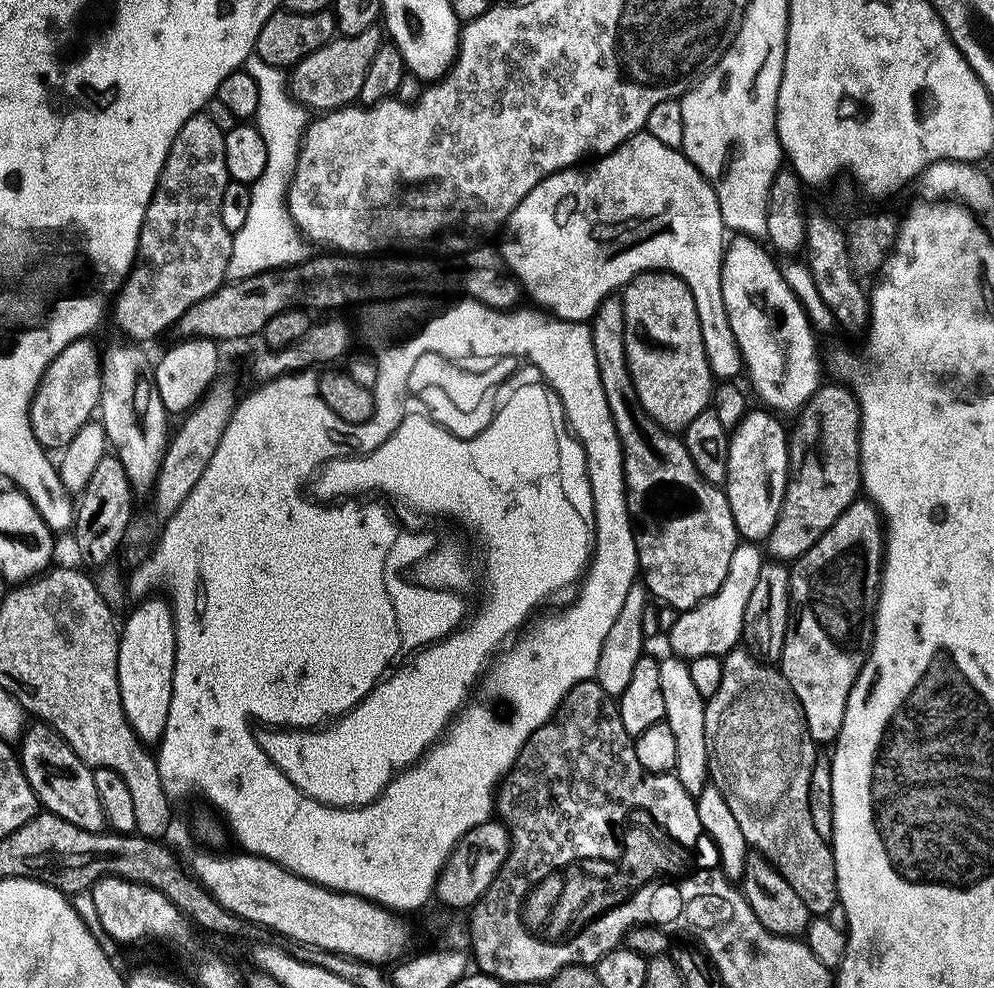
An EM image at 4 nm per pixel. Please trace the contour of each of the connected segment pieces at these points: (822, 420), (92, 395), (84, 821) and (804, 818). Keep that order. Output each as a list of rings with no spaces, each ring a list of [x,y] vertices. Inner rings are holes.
[[[821,383],[795,417],[796,425],[790,428],[788,485],[778,522],[774,522],[766,541],[767,555],[781,562],[794,562],[806,554],[862,492],[860,403],[851,387],[840,384]]]
[[[91,339],[76,340],[62,350],[50,362],[42,374],[40,384],[30,406],[30,422],[34,438],[45,450],[62,450],[93,419],[92,411],[100,404],[100,392],[104,388],[102,356],[92,345]]]
[[[43,722],[32,724],[21,735],[23,738],[22,744],[18,746],[18,755],[27,781],[30,782],[30,786],[36,794],[37,803],[45,811],[65,818],[79,829],[91,832],[103,831],[107,820],[94,783],[94,770],[82,762],[69,743],[48,724]]]
[[[744,646],[732,648],[722,659],[722,682],[704,705],[710,783],[722,790],[726,806],[730,806],[734,813],[748,845],[771,860],[782,878],[794,886],[794,894],[806,902],[809,913],[826,914],[838,902],[836,863],[831,843],[814,830],[808,805],[810,774],[818,755],[818,745],[810,738],[802,706],[779,667],[759,660]]]

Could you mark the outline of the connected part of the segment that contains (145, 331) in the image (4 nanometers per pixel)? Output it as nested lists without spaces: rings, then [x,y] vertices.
[[[197,114],[188,119],[178,130],[166,162],[152,191],[148,209],[142,222],[142,230],[136,247],[136,261],[128,277],[115,293],[116,324],[125,332],[125,337],[136,342],[152,340],[159,332],[171,329],[190,306],[202,302],[214,294],[229,279],[228,263],[232,253],[233,233],[222,226],[222,190],[230,182],[224,157],[224,132],[210,117]]]

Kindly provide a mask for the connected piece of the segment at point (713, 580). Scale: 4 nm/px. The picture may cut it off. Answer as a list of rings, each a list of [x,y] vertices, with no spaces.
[[[619,295],[607,296],[598,306],[590,321],[594,342],[594,362],[598,362],[598,378],[602,378],[602,390],[606,390],[606,402],[614,418],[616,433],[622,446],[624,463],[624,489],[628,513],[632,519],[632,533],[636,539],[636,563],[642,583],[661,605],[683,610],[698,606],[710,598],[726,582],[730,570],[730,558],[738,543],[734,526],[734,514],[723,487],[706,482],[690,458],[683,439],[677,433],[667,432],[654,422],[642,406],[630,378],[626,362],[626,310]]]

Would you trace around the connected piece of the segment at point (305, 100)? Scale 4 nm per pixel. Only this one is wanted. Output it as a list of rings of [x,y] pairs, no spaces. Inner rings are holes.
[[[373,26],[362,30],[362,34],[337,35],[329,44],[306,54],[292,65],[286,85],[293,100],[308,110],[331,110],[351,105],[359,97],[366,70],[381,46],[382,37],[379,31],[381,32],[379,27]]]

